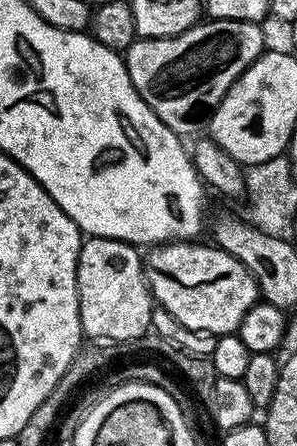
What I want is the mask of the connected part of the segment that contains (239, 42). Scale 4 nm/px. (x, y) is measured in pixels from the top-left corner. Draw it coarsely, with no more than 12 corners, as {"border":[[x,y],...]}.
{"border":[[254,21],[142,37],[130,83],[181,135],[265,52]]}

